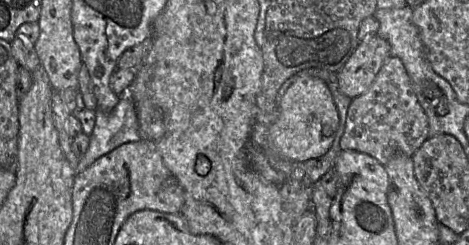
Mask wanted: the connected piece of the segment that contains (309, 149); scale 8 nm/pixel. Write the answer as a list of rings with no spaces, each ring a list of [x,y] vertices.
[[[298,77],[282,96],[276,120],[268,129],[271,151],[292,161],[304,162],[325,155],[339,126],[339,113],[328,84],[317,77]]]

